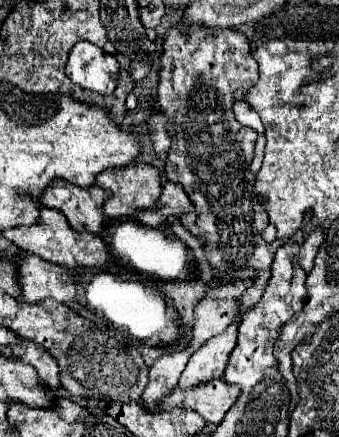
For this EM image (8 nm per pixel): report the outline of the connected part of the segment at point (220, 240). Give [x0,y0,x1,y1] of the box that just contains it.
[157,23,287,389]

